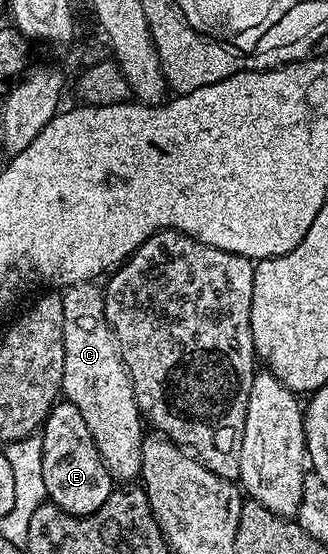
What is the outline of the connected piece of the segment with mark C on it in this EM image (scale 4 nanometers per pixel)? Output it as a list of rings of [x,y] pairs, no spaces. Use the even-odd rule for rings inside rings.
[[[92,282],[73,284],[63,293],[64,365],[60,390],[67,403],[78,406],[82,419],[86,421],[86,430],[90,430],[90,438],[94,438],[94,446],[98,446],[98,454],[106,470],[112,475],[113,481],[132,482],[139,477],[142,470],[142,446],[146,424],[136,405],[132,380],[128,377],[128,369],[124,367],[124,360],[120,356],[116,335],[112,333],[104,313],[104,293],[99,287],[95,288],[96,286]]]

